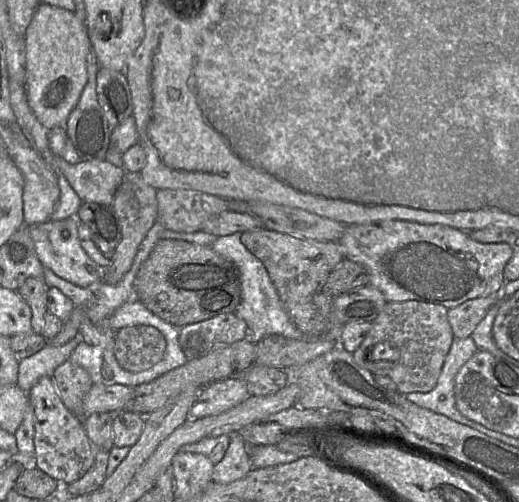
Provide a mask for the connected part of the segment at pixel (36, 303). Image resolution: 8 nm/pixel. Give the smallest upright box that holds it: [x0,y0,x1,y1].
[16,278,49,334]

